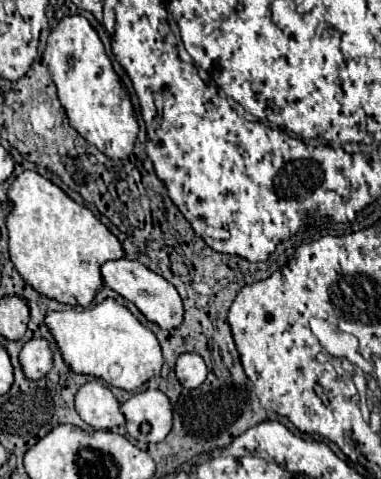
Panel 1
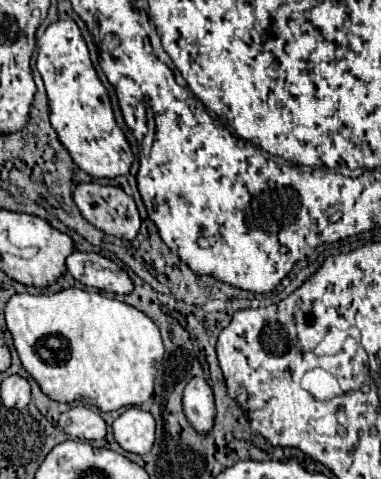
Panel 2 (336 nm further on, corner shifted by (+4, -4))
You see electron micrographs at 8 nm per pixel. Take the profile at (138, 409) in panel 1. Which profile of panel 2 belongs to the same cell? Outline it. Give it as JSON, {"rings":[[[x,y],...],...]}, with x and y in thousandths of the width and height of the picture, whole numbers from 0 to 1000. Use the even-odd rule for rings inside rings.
{"rings":[[[365,848],[333,852],[297,881],[297,906],[323,939],[349,948],[386,948],[407,919],[407,873],[396,860]]]}

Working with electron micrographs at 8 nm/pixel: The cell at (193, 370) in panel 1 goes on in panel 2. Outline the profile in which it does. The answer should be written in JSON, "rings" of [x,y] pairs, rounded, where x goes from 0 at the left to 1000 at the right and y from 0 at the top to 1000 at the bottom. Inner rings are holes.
{"rings":[[[501,789],[480,818],[480,856],[517,902],[549,902],[564,868],[564,839],[549,802],[533,789]]]}

